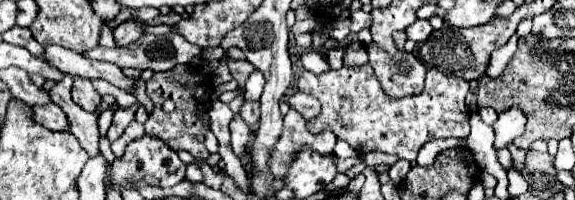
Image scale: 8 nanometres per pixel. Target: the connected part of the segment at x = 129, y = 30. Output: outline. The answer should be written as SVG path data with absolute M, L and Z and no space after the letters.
M136 17L120 23L120 25L114 29L114 37L116 37L116 41L118 41L118 47L128 45L128 43L140 39L142 33L144 33L144 27L146 27L146 25L144 25L142 21L138 21Z

